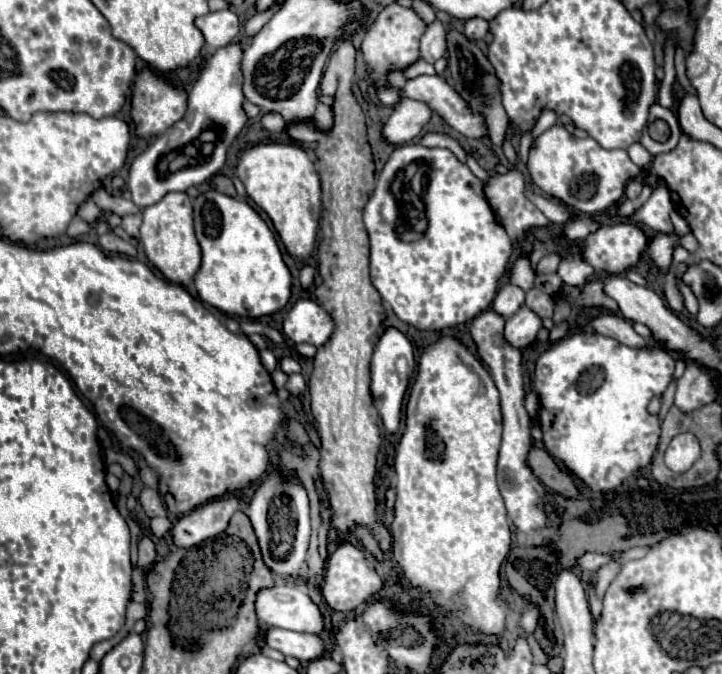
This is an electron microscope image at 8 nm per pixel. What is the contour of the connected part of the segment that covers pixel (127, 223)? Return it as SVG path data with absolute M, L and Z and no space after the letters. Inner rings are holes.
M125 215L123 225L121 225L129 235L139 237L139 227L141 227L141 215Z

